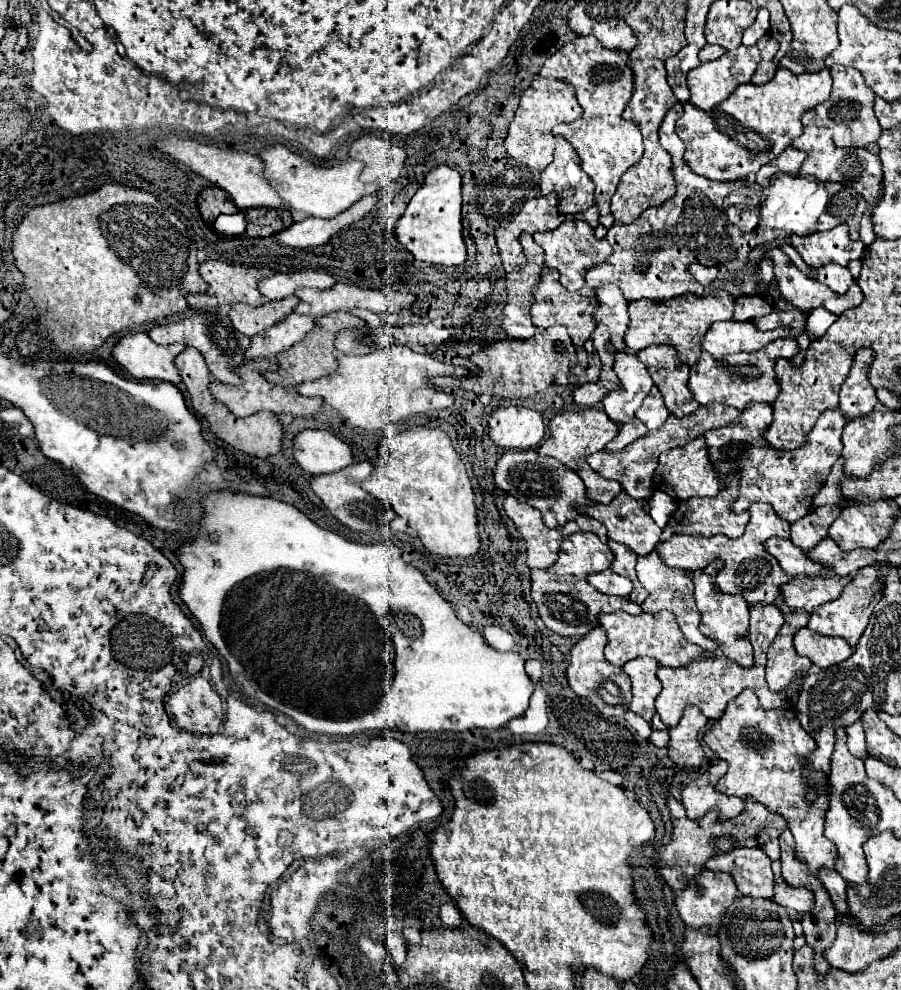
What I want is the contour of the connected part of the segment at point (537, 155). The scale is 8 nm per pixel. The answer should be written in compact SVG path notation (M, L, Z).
M535 74L531 86L521 96L521 104L515 112L515 118L509 124L509 134L505 138L507 154L518 164L540 171L547 168L553 160L553 146L555 146L551 128L559 122L573 122L581 118L581 114L583 110L575 100L575 90L571 84L557 78L543 78Z

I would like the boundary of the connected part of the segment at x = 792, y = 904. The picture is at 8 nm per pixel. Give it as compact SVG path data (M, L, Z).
M780 860L772 862L772 869L775 875L775 888L771 900L779 902L779 906L785 906L785 908L795 910L795 912L811 910L813 908L813 894L809 894L809 890L791 888L789 884L785 884L781 874Z

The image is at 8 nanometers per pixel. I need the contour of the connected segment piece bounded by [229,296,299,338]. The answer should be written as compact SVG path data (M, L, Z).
M287 296L281 300L271 300L263 306L249 306L249 304L233 304L229 318L235 326L235 330L239 330L245 336L255 336L261 334L261 330L277 324L281 318L285 318L287 314L293 312L293 308L299 304L297 296Z

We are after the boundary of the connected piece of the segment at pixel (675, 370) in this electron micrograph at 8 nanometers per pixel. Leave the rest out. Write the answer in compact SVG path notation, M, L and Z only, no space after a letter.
M649 346L637 352L637 358L647 366L649 374L653 376L653 382L663 394L669 414L683 418L697 410L699 404L693 402L693 396L687 388L689 366L679 362L673 346Z

